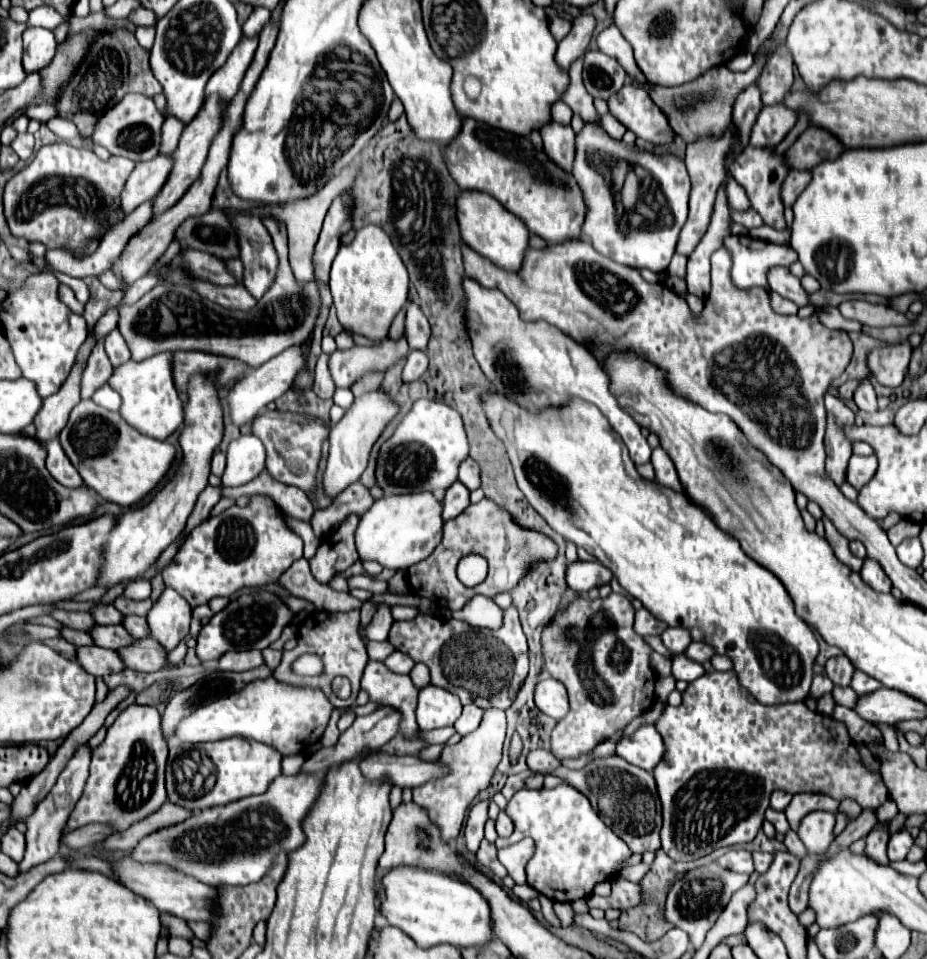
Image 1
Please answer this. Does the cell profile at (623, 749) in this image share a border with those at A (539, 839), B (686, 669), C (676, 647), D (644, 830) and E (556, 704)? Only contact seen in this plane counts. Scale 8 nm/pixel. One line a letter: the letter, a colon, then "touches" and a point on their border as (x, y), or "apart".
A: apart
B: apart
C: apart
D: touches (633, 764)
E: apart

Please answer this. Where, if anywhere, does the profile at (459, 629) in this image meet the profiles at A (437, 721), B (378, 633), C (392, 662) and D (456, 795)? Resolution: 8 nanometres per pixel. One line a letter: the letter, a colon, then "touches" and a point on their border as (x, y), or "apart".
A: touches (448, 691)
B: touches (389, 630)
C: touches (407, 655)
D: touches (496, 708)

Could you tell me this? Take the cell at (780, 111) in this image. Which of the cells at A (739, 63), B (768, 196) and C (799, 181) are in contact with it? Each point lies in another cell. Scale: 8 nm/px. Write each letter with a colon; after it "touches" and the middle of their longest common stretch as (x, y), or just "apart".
A: apart
B: touches (760, 147)
C: apart

